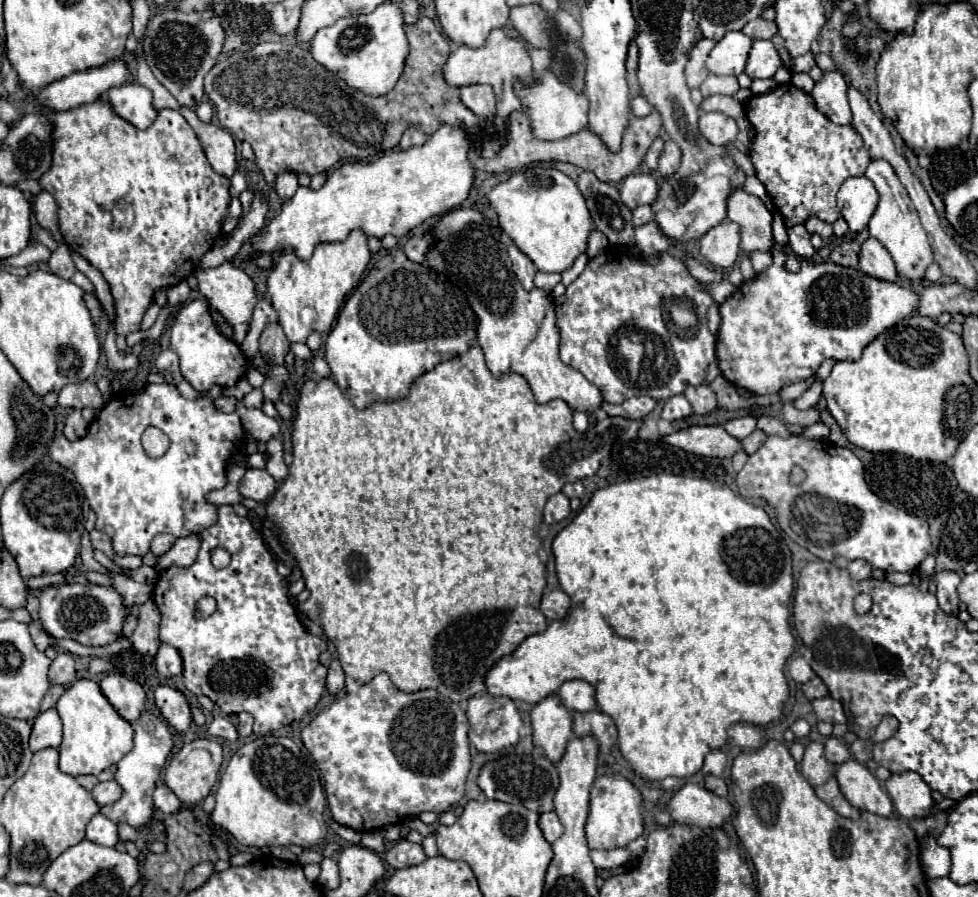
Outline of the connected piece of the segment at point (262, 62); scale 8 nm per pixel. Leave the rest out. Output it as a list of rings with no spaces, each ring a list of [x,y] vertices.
[[[420,17],[414,25],[408,25],[406,35],[410,41],[410,55],[406,59],[404,75],[398,79],[390,93],[380,97],[364,95],[362,91],[346,85],[334,71],[320,67],[320,63],[312,59],[312,53],[306,47],[286,41],[258,43],[248,53],[234,53],[224,57],[206,75],[204,93],[212,101],[220,125],[234,137],[252,145],[256,153],[256,165],[270,189],[274,187],[280,173],[292,171],[300,175],[306,171],[312,177],[318,173],[328,173],[336,167],[336,161],[364,161],[368,157],[376,157],[378,153],[392,151],[408,127],[416,127],[426,135],[432,135],[444,123],[474,131],[482,119],[462,105],[458,87],[448,85],[442,77],[444,63],[450,55],[450,39],[444,35],[438,23],[428,17]]]

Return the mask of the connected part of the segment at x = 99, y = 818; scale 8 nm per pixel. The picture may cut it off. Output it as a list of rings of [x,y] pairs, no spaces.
[[[98,813],[92,817],[92,821],[86,827],[86,839],[92,843],[100,843],[104,847],[114,847],[120,837],[118,837],[116,823],[112,823],[108,817]]]

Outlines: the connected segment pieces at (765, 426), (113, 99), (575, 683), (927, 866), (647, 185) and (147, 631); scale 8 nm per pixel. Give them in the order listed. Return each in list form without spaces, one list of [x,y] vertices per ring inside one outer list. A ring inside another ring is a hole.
[[[758,417],[758,429],[762,429],[766,435],[780,435],[780,437],[788,437],[790,433],[786,431],[784,423],[778,421],[776,417]]]
[[[138,83],[112,87],[108,91],[108,101],[116,115],[138,129],[148,129],[158,115],[152,105],[152,91]]]
[[[582,679],[566,681],[558,695],[562,697],[562,703],[572,711],[592,711],[596,709],[596,689]]]
[[[932,835],[927,837],[926,847],[920,855],[924,877],[928,881],[936,879],[936,877],[946,877],[950,873],[950,853],[948,853],[948,849],[936,845],[936,838]]]
[[[646,173],[630,175],[622,181],[622,187],[620,187],[622,201],[630,209],[634,209],[638,205],[652,203],[656,199],[656,193],[658,193],[658,185],[656,185],[656,179],[650,173],[648,175]]]
[[[146,601],[140,607],[140,621],[138,621],[134,633],[130,637],[126,637],[126,639],[142,655],[152,655],[154,657],[158,647],[160,647],[158,629],[160,629],[160,611],[158,611],[154,601]]]

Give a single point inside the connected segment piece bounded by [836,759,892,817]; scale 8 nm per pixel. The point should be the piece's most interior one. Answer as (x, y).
(858, 785)

